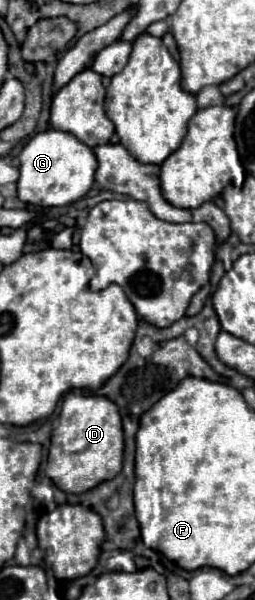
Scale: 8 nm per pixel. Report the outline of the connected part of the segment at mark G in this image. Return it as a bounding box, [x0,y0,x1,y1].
[17,131,97,207]

